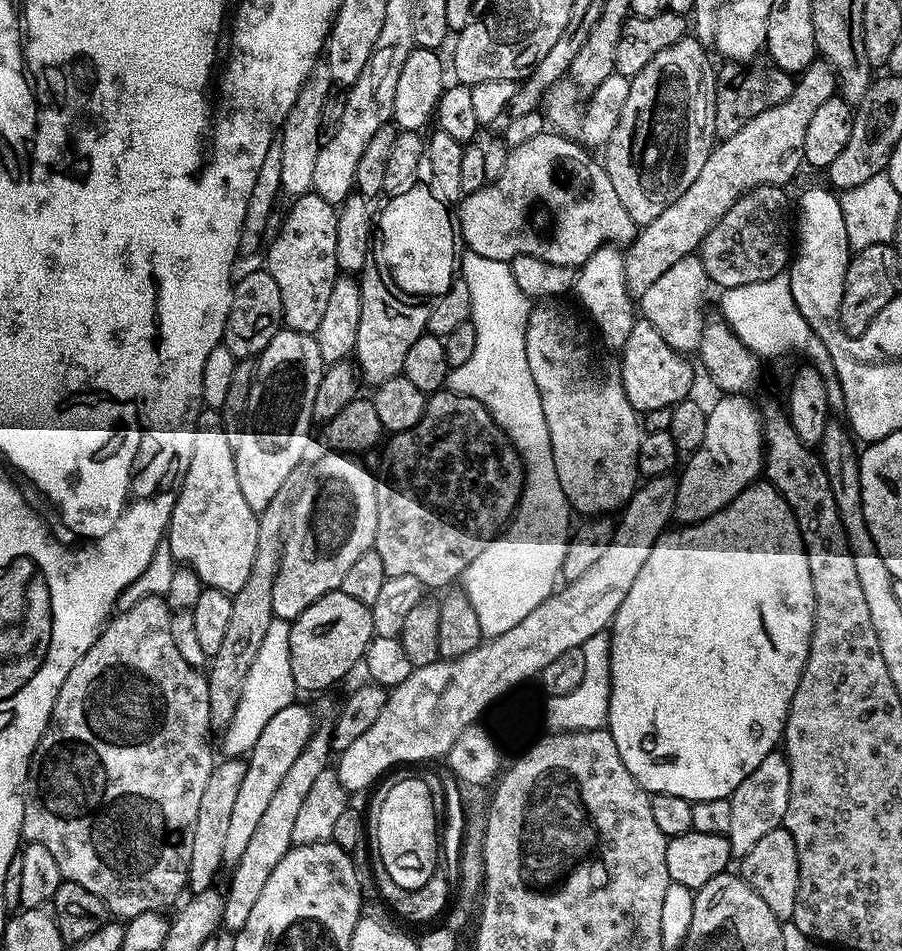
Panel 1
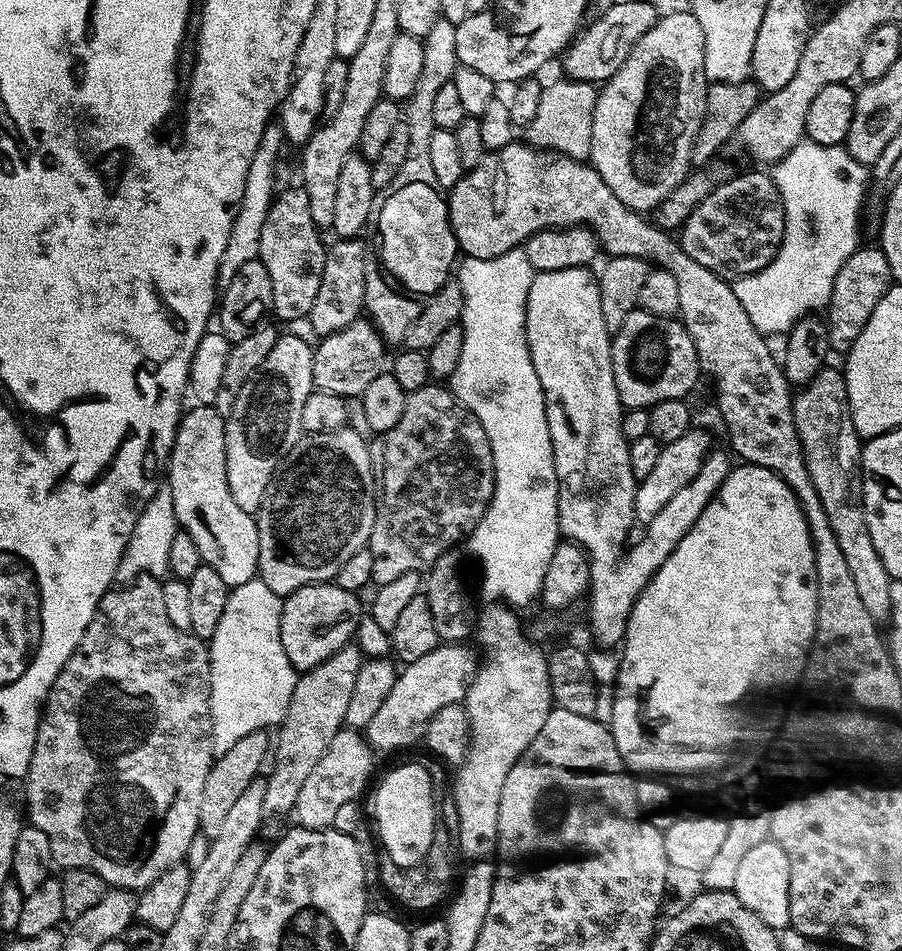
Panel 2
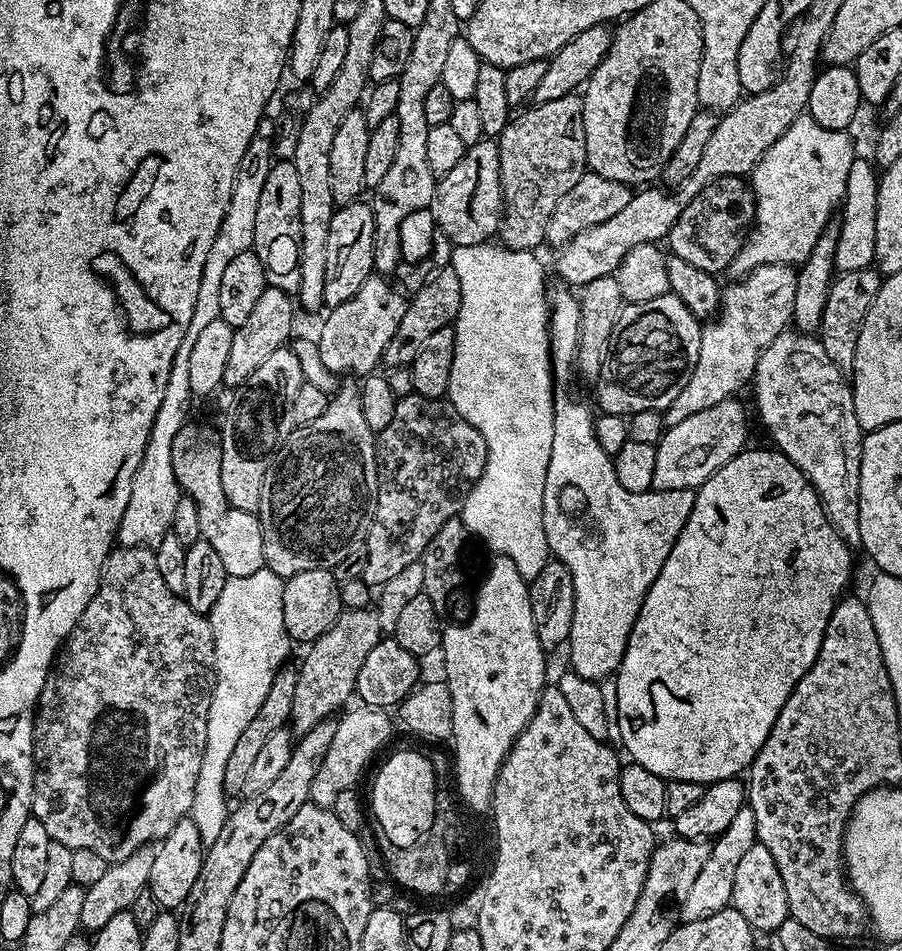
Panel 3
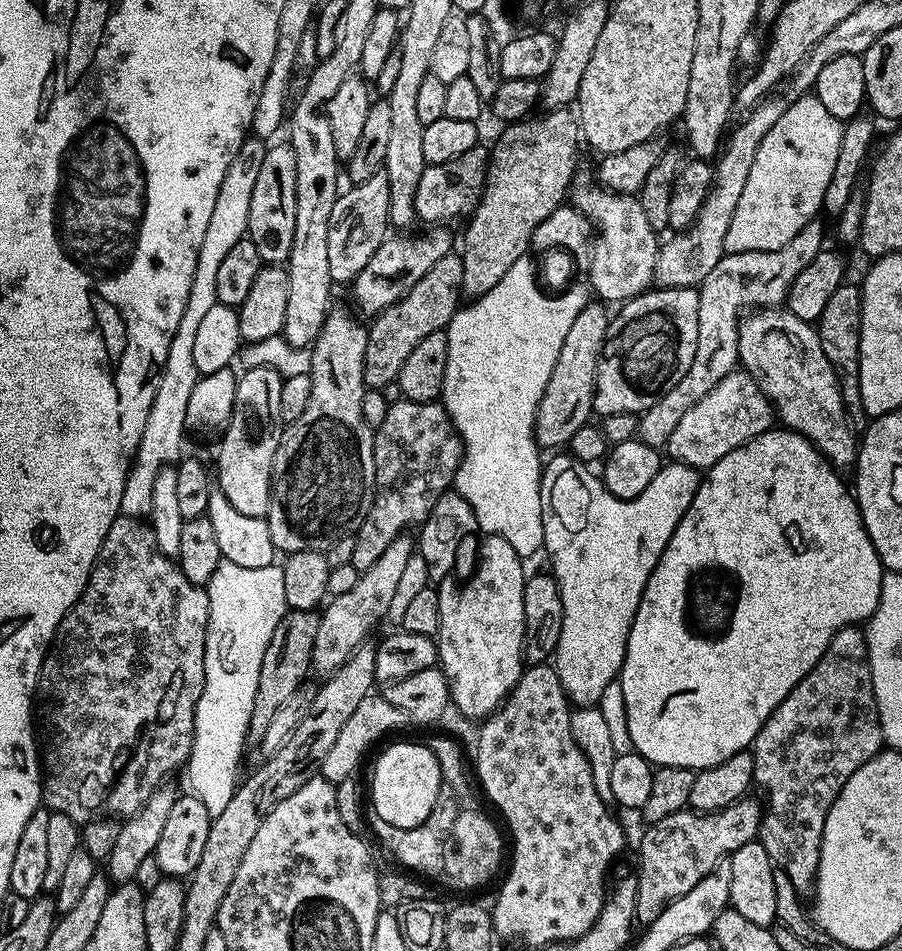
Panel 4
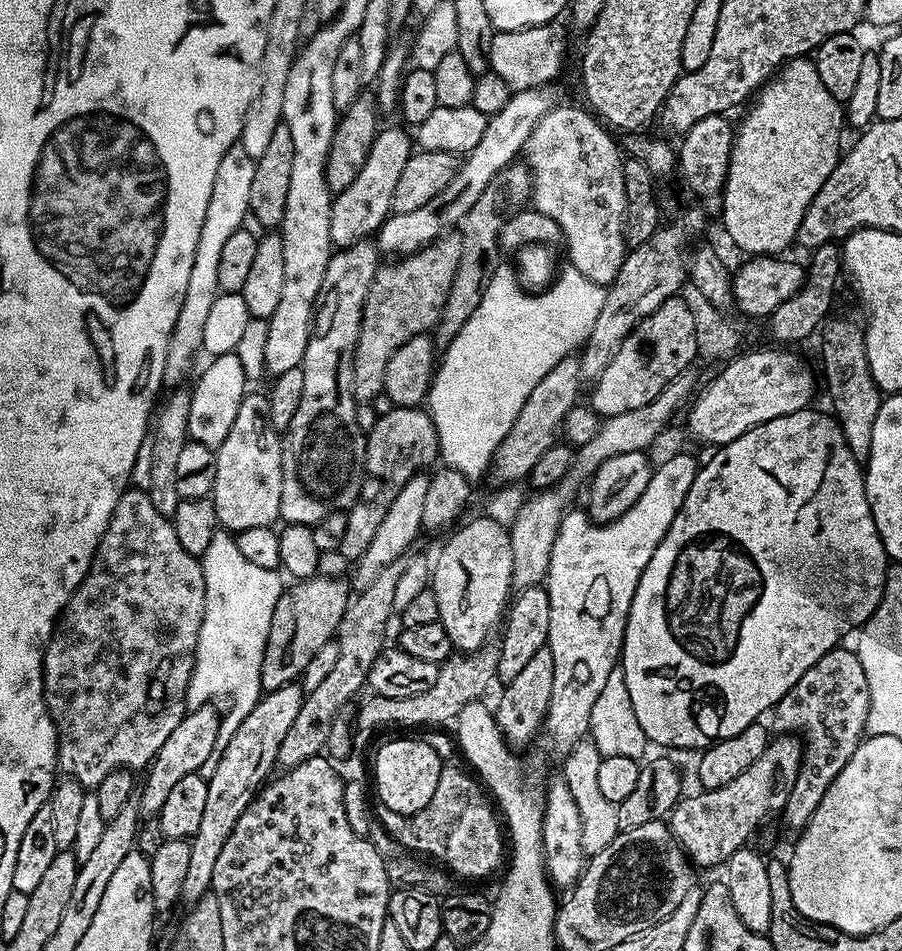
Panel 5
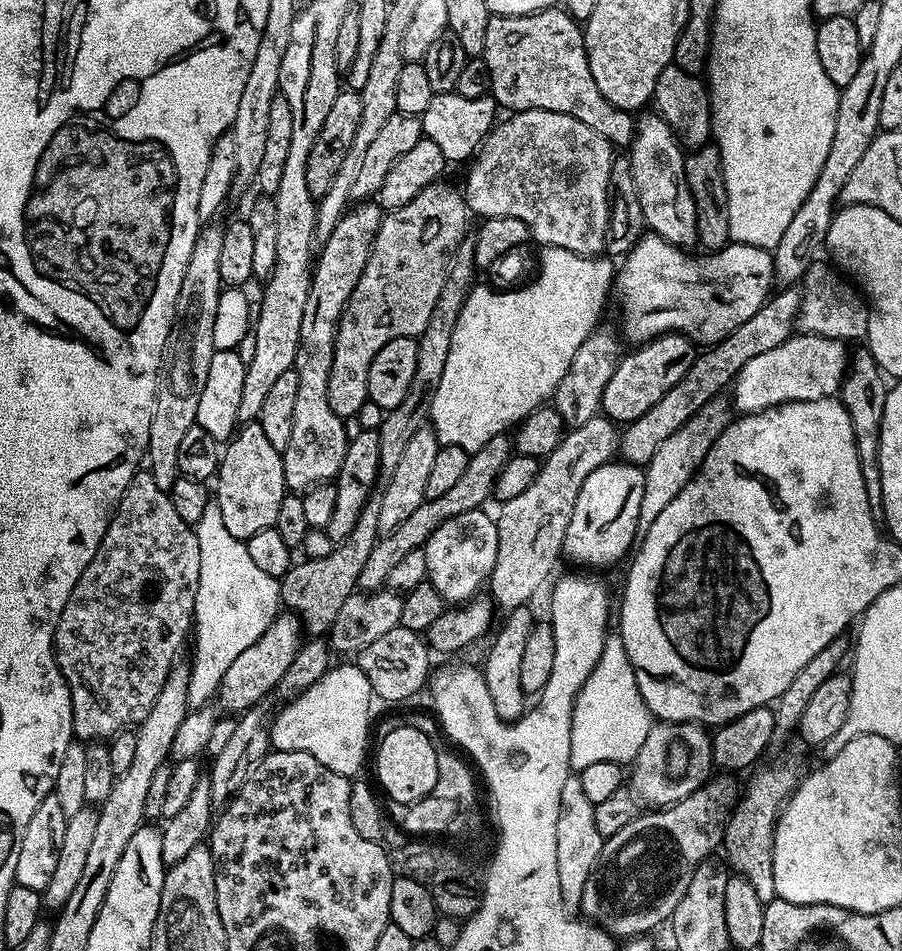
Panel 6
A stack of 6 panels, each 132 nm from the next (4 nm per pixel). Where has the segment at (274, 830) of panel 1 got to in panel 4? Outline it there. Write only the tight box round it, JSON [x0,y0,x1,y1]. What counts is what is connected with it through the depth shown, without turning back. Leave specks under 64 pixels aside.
[311,534,414,678]

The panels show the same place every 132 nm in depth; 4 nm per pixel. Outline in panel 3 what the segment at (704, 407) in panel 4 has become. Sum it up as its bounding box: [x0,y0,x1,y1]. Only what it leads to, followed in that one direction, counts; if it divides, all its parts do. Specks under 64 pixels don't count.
[653,398,749,490]

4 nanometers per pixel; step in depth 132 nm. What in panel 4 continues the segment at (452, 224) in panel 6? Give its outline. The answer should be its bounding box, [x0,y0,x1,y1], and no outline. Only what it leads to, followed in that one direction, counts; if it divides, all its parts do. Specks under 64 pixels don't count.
[364,254,462,388]

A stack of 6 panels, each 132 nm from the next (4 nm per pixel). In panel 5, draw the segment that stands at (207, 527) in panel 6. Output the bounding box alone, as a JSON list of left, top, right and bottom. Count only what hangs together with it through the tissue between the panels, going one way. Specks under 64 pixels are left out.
[186,530,282,738]

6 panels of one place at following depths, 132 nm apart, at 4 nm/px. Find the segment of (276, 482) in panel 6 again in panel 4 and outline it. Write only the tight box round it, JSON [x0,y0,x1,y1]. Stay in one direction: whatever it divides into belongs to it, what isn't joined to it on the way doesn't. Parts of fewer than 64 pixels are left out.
[214,368,285,518]

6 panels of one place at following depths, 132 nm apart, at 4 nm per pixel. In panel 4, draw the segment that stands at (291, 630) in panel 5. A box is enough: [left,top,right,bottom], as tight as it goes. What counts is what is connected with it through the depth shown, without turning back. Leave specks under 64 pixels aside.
[248,610,319,742]

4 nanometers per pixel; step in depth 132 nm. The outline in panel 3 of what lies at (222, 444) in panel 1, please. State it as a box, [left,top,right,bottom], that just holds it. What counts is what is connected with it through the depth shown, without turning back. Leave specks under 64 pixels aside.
[174,422,265,578]

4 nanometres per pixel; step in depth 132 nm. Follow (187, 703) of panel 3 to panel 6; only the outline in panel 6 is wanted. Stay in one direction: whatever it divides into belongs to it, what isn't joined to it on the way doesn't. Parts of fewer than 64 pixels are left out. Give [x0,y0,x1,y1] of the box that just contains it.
[56,470,199,741]

